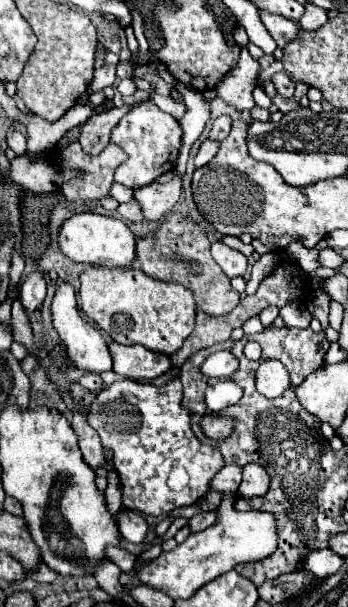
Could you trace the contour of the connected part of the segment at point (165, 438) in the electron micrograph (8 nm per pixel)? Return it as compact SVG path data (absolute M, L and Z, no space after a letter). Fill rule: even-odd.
M179 378L165 386L119 380L97 394L89 406L89 424L99 432L101 444L115 452L123 506L145 516L167 516L179 506L191 506L209 492L213 476L225 466L221 452L201 444L191 430L191 412L183 408Z

